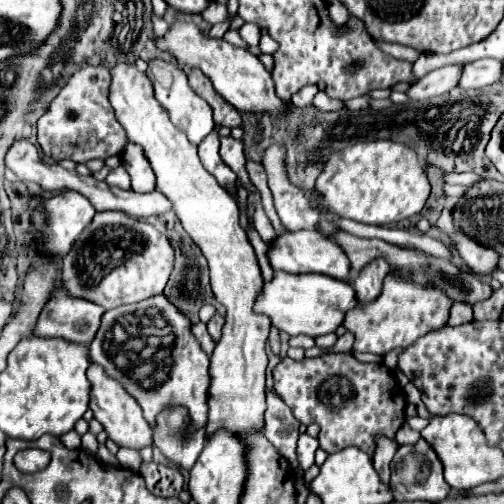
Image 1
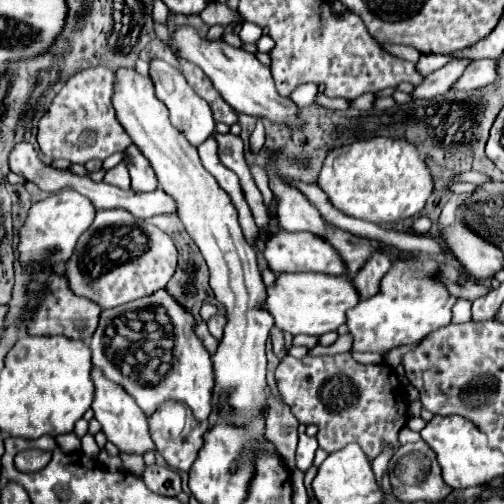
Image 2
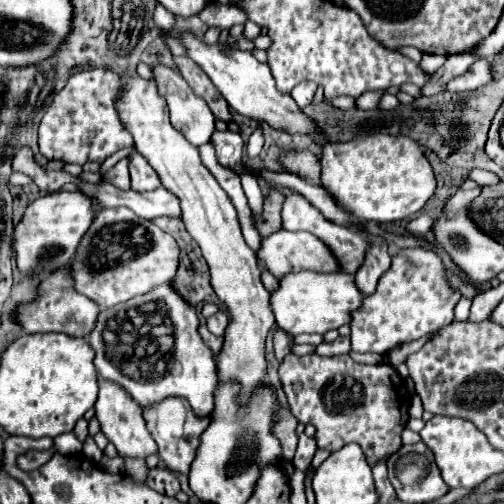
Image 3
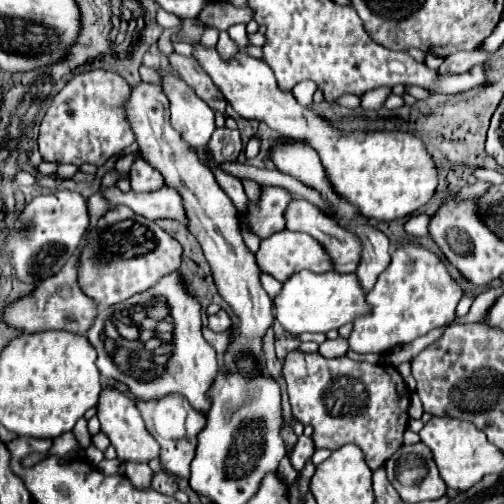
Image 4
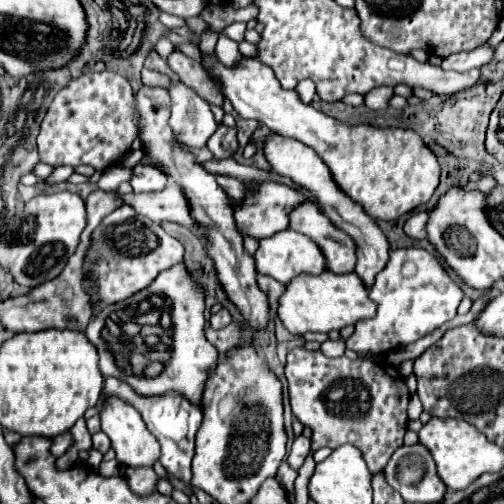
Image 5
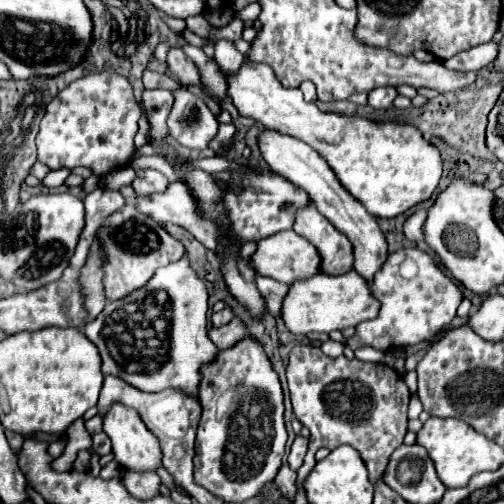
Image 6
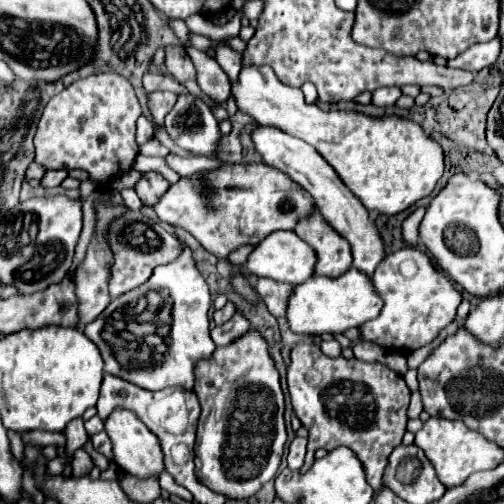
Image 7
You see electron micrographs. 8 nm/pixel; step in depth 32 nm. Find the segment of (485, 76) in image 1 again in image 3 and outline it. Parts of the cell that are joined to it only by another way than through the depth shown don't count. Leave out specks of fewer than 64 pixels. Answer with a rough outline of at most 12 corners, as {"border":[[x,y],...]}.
{"border":[[478,60],[456,80],[448,92],[468,92],[492,80],[490,62]]}

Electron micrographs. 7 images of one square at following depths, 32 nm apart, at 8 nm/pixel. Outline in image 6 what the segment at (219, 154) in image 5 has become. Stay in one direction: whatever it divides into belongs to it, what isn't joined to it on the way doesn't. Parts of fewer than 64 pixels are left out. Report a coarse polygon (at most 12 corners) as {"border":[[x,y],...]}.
{"border":[[220,124],[216,140],[210,144],[216,154],[230,142],[234,134],[232,124]]}

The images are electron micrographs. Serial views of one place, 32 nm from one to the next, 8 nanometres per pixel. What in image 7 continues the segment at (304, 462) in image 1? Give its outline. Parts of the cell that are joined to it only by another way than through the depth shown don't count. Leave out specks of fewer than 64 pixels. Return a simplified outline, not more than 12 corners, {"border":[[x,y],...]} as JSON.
{"border":[[294,438],[288,448],[288,468],[300,470],[306,456],[306,438]]}

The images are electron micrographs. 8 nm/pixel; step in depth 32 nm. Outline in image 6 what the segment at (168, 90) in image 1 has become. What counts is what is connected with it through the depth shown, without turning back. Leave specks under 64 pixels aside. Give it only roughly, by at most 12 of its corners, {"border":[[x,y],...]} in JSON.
{"border":[[186,88],[176,90],[170,136],[206,150],[218,134],[216,116]]}

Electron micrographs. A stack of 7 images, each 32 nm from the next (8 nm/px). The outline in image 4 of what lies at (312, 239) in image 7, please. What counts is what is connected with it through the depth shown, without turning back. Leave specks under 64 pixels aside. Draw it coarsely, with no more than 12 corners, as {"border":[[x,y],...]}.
{"border":[[308,200],[286,208],[286,228],[324,244],[336,272],[354,272],[360,242]]}

